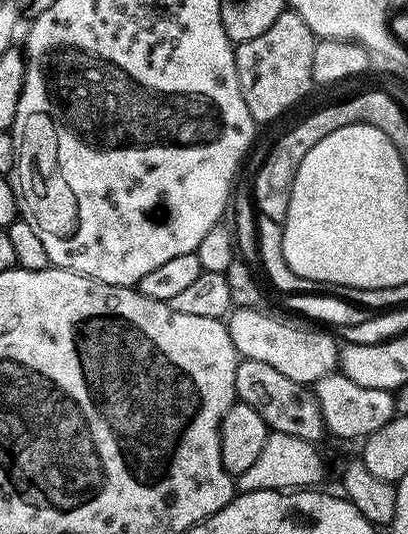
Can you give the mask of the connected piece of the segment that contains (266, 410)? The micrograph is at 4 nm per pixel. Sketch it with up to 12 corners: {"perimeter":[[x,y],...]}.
{"perimeter":[[250,358],[235,392],[272,433],[314,444],[325,417],[308,385]]}

